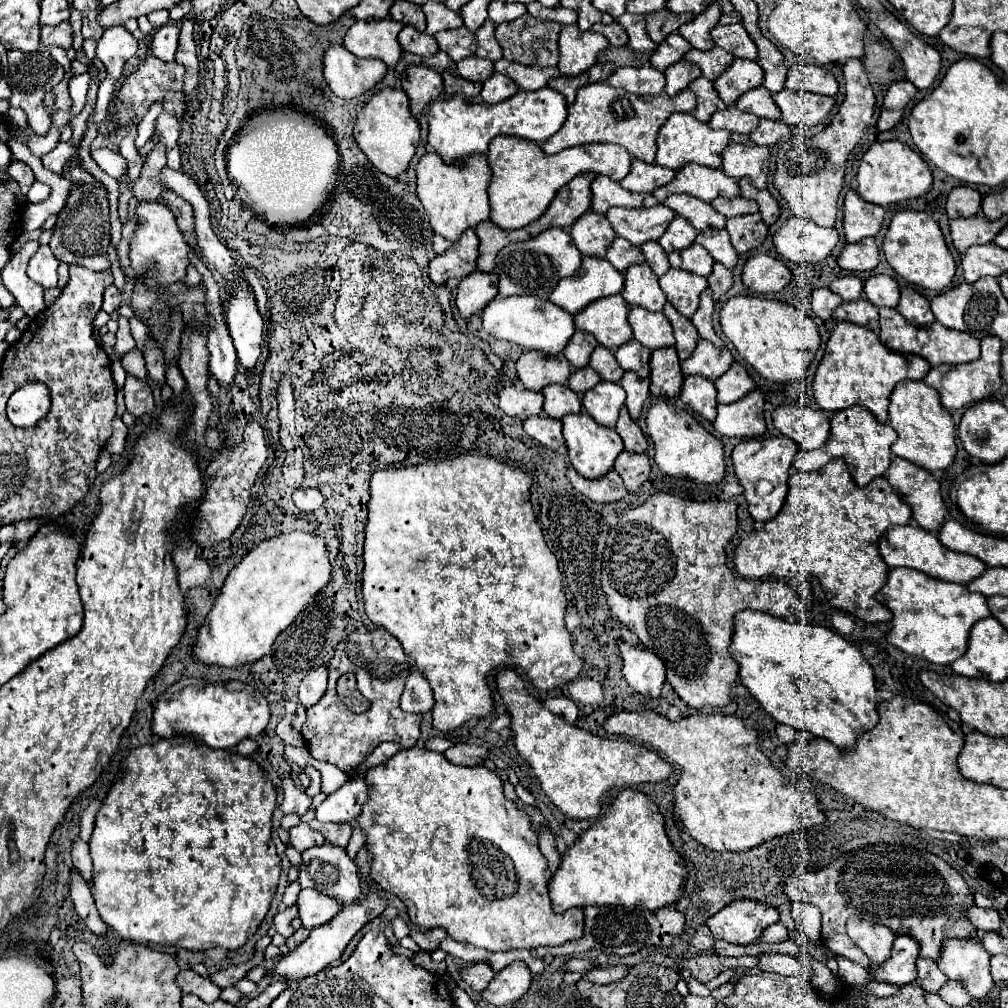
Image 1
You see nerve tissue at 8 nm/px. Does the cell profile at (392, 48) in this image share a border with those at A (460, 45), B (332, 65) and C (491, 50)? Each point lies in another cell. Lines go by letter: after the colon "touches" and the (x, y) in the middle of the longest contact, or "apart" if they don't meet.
A: apart
B: touches (365, 57)
C: apart

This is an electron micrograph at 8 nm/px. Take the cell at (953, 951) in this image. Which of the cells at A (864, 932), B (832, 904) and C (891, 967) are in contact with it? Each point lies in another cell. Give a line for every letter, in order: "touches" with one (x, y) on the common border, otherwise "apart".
A: apart
B: touches (957, 939)
C: apart

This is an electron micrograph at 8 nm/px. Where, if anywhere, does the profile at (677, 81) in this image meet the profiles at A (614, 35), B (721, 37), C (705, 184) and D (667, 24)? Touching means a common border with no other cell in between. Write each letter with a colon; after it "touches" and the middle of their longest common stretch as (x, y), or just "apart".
A: apart
B: apart
C: apart
D: apart

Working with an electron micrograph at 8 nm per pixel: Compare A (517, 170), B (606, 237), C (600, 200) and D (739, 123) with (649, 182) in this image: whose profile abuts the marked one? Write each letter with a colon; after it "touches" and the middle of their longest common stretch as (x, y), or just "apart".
A: touches (628, 171)
B: apart
C: touches (633, 191)
D: apart

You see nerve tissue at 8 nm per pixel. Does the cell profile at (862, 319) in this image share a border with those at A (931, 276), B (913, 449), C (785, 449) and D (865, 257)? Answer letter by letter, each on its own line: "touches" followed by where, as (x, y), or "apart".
A: apart
B: apart
C: apart
D: apart

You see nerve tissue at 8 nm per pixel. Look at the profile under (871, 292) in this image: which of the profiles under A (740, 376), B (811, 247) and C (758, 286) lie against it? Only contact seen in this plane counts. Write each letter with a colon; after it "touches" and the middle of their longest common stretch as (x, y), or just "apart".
A: apart
B: apart
C: apart

